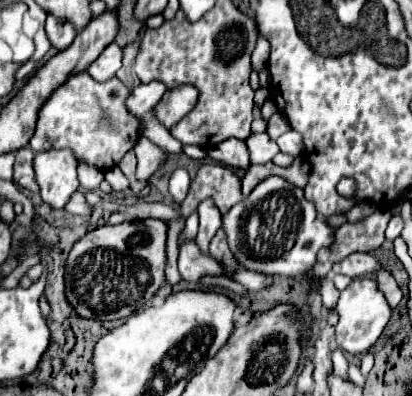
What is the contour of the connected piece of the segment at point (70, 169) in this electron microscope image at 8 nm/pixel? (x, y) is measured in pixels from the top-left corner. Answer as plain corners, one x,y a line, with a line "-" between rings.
69,148
37,152
33,158
33,170
41,188
41,198
53,208
63,208
69,196
79,190
77,158

